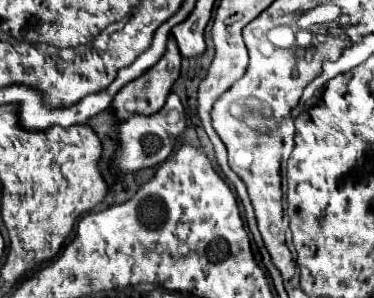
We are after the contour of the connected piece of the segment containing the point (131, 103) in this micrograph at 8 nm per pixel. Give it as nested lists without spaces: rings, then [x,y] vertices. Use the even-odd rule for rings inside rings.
[[[169,36],[163,58],[145,74],[131,80],[117,92],[113,100],[117,116],[127,120],[135,112],[139,114],[157,112],[165,104],[167,94],[171,92],[175,80],[179,78],[179,68],[181,68],[181,52],[177,40]]]

